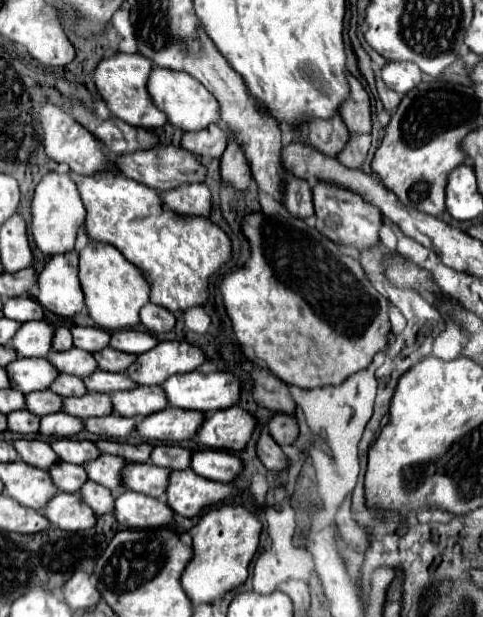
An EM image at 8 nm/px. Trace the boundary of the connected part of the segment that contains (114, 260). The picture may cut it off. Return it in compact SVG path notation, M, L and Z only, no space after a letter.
M88 243L86 249L80 251L80 285L86 297L86 309L90 319L106 329L126 329L126 327L138 327L140 325L140 309L150 301L150 287L146 285L142 273L130 265L118 249L112 245Z

